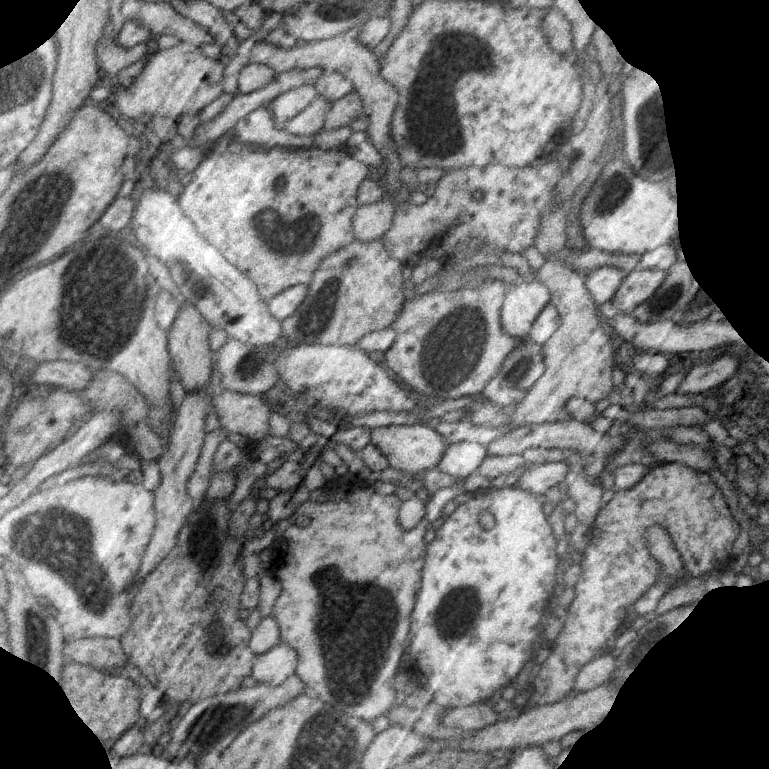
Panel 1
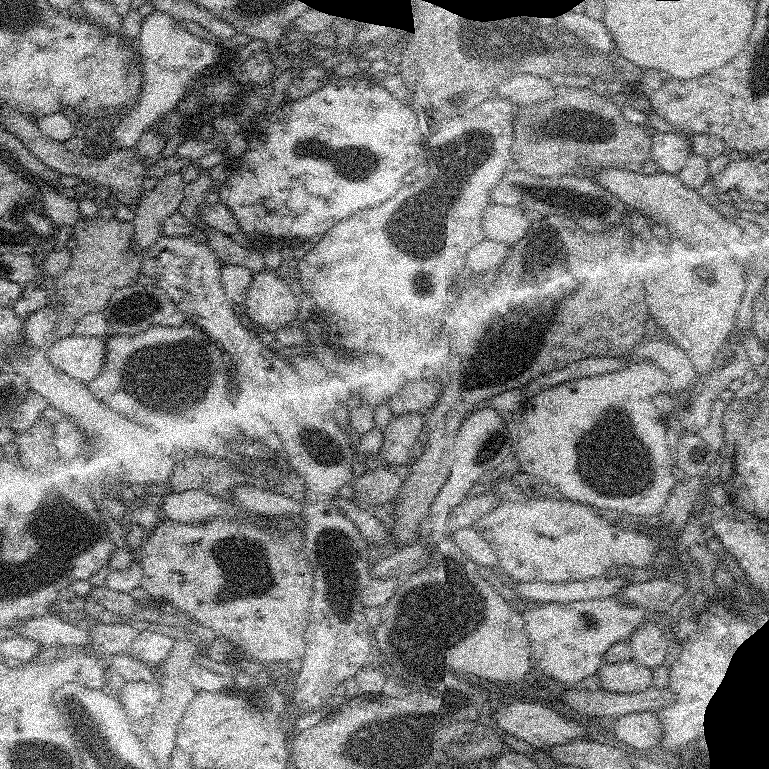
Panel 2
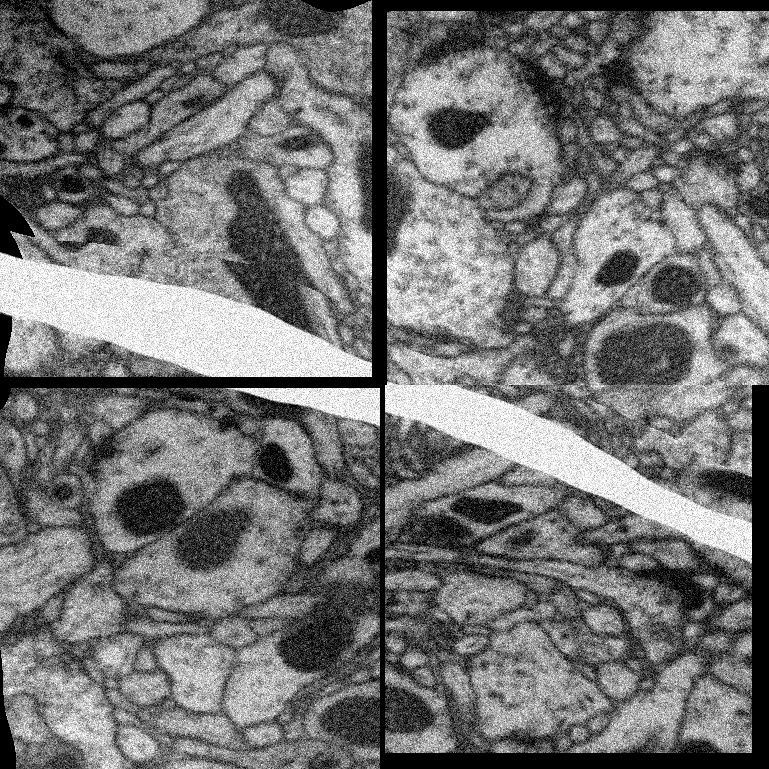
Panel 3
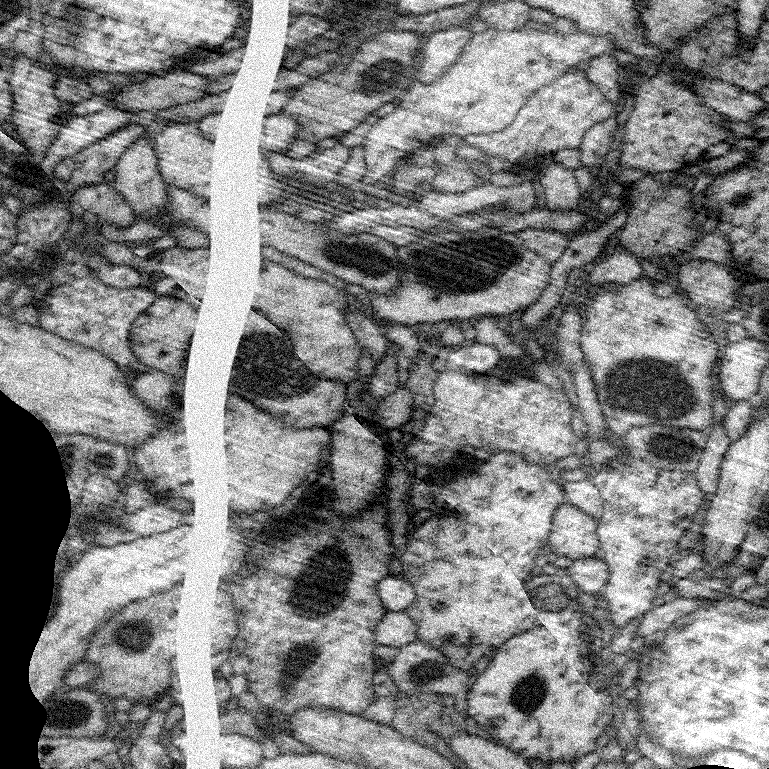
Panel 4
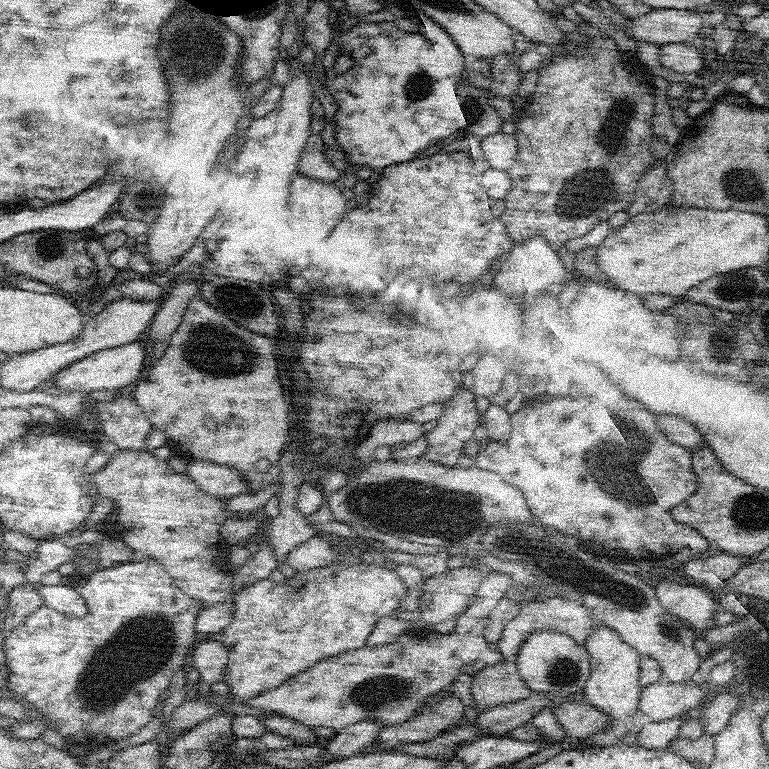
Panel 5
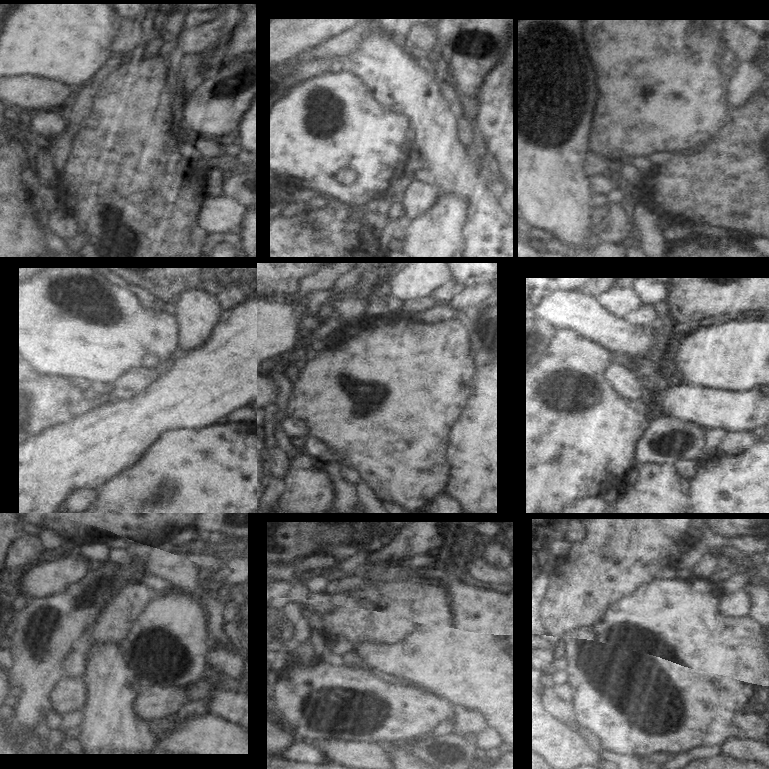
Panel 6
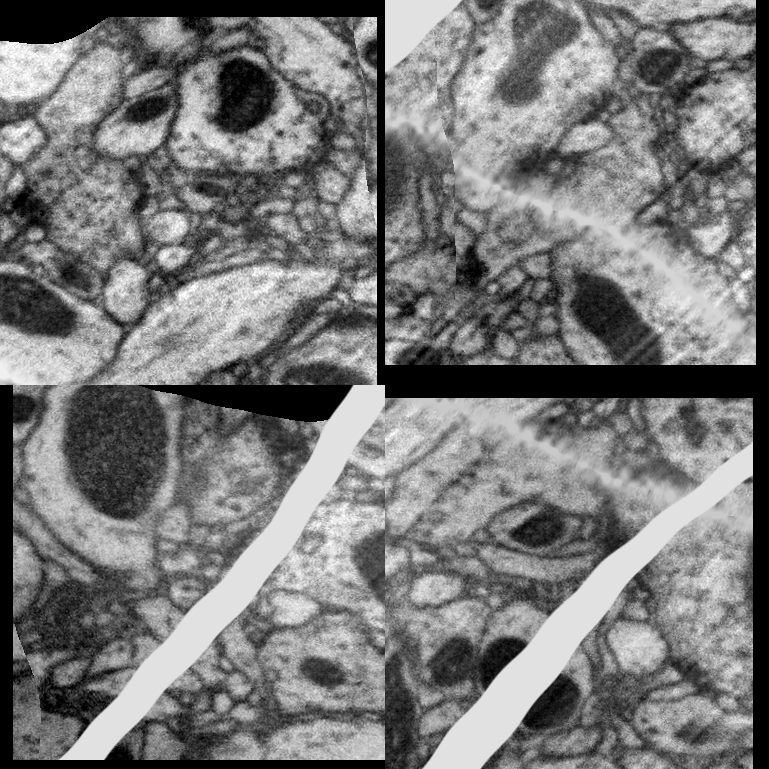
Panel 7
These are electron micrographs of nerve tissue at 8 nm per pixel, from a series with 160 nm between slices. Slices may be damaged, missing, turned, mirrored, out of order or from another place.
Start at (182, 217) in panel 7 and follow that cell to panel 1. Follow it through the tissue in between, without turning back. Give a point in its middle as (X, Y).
(271, 667)

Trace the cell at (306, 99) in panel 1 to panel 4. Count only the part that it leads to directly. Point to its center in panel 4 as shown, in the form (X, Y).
(593, 147)

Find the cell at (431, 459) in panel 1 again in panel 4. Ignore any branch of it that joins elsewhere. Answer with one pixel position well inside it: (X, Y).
(574, 534)

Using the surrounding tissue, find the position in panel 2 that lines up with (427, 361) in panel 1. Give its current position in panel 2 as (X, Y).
(203, 376)

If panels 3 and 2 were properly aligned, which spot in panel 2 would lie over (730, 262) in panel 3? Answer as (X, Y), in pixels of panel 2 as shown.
(82, 292)

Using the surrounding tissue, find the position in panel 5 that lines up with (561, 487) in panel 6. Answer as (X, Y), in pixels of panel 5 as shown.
(212, 453)

